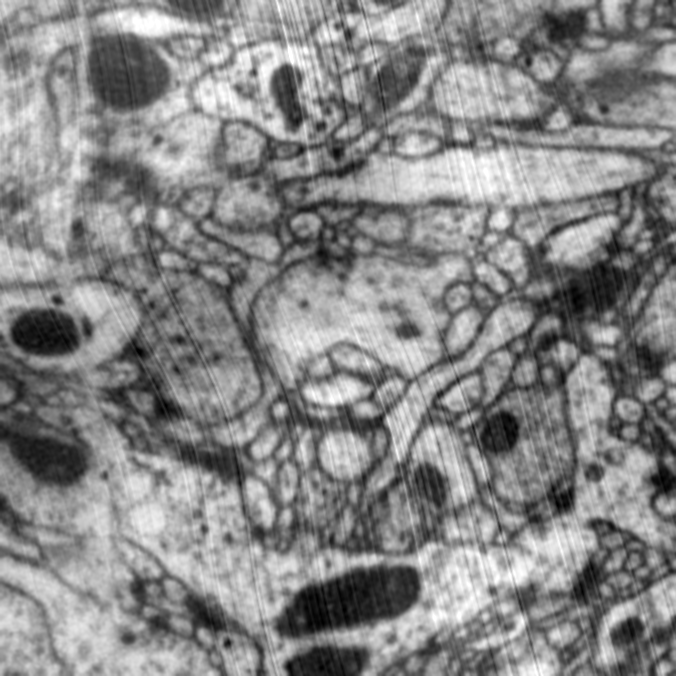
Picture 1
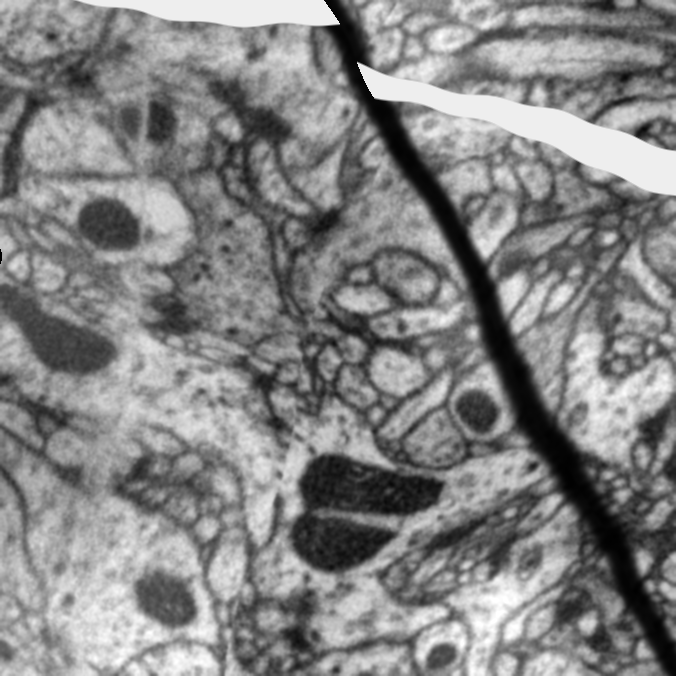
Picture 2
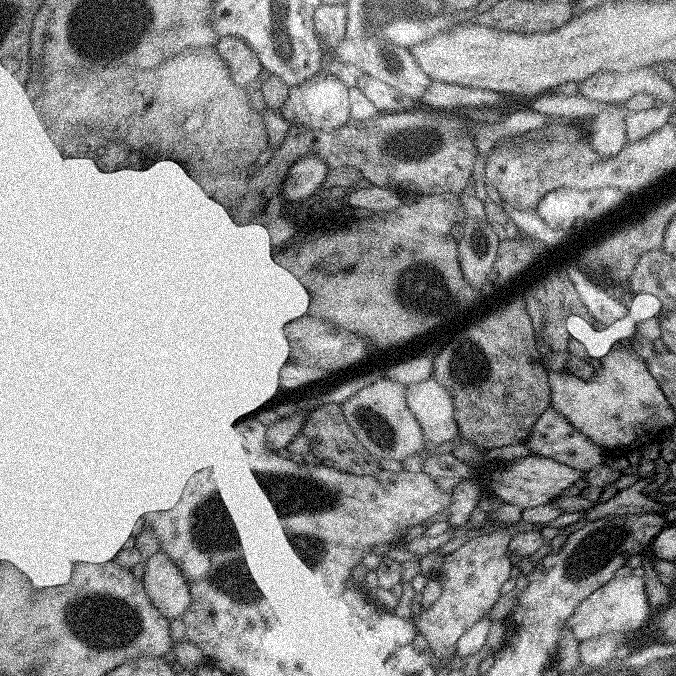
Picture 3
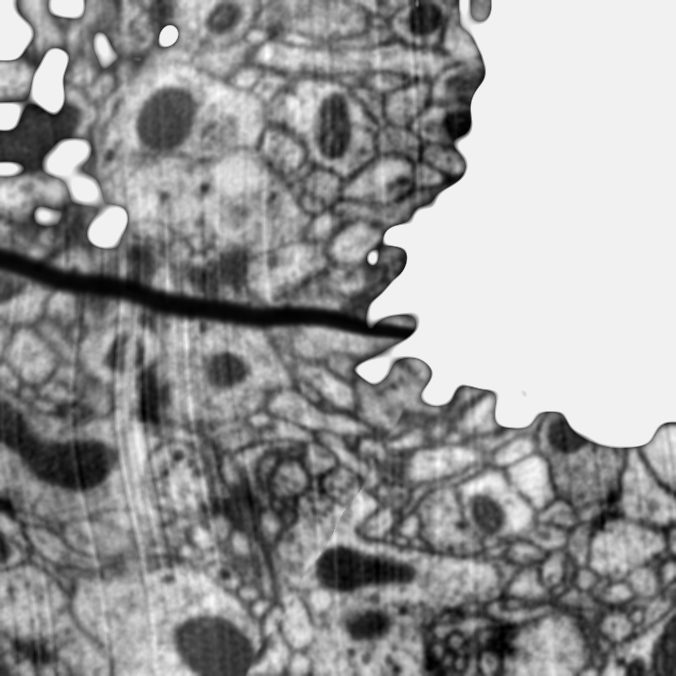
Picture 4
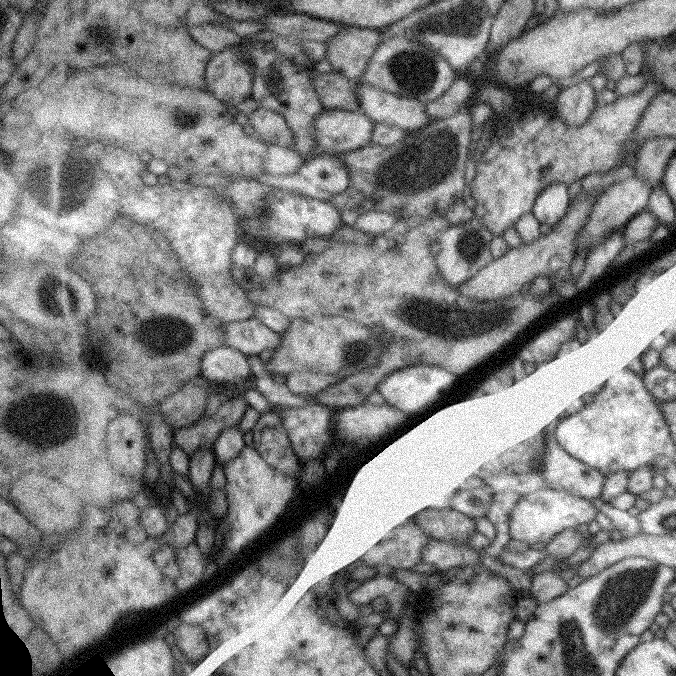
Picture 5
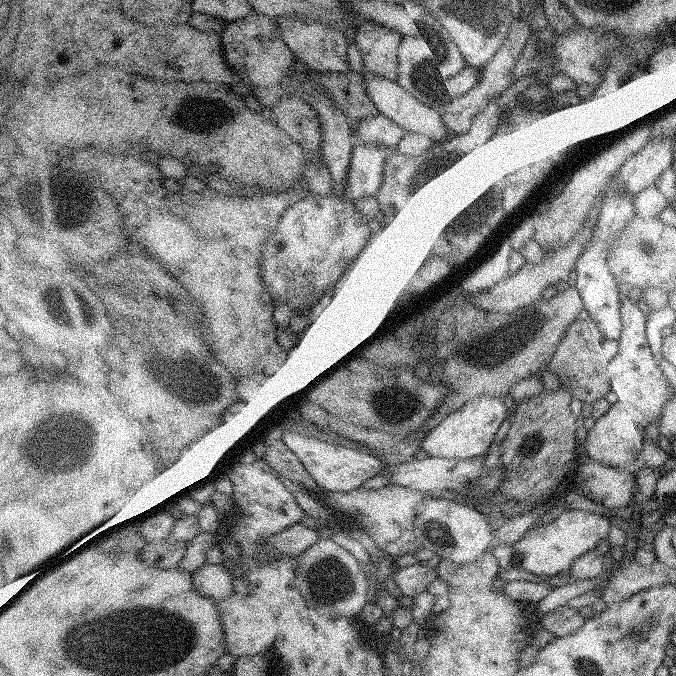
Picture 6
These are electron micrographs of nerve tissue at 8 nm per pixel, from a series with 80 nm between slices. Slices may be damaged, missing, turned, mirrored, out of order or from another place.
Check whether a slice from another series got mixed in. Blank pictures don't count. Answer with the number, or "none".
none

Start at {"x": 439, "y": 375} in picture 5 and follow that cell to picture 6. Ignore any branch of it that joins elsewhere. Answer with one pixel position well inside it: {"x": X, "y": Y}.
{"x": 473, "y": 431}

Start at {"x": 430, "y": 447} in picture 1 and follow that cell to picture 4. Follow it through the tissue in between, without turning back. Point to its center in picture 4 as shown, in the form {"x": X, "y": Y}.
{"x": 494, "y": 509}

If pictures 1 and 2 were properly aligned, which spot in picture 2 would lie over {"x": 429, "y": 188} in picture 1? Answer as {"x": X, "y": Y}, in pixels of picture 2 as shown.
{"x": 464, "y": 78}

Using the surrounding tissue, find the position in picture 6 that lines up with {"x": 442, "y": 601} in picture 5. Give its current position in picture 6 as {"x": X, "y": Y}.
{"x": 452, "y": 630}

